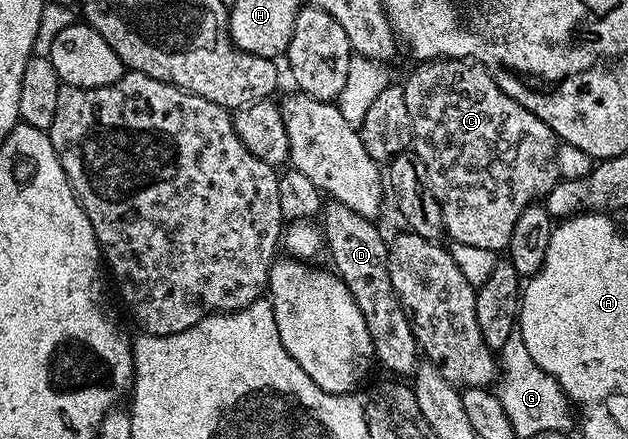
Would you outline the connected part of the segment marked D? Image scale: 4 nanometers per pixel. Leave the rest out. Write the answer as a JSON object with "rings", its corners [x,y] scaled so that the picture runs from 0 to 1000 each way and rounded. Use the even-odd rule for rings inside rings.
{"rings":[[[532,458],[516,460],[511,474],[511,533],[518,547],[519,569],[527,569],[532,615],[541,636],[562,667],[562,686],[568,686],[568,704],[581,722],[581,740],[588,740],[588,768],[594,777],[597,818],[629,859],[653,856],[670,825],[670,802],[661,779],[661,761],[654,756],[654,733],[642,708],[639,686],[626,658],[626,640],[619,640],[619,604],[616,601],[618,547],[610,547],[607,528],[597,519],[592,501],[575,494],[546,467]]]}

